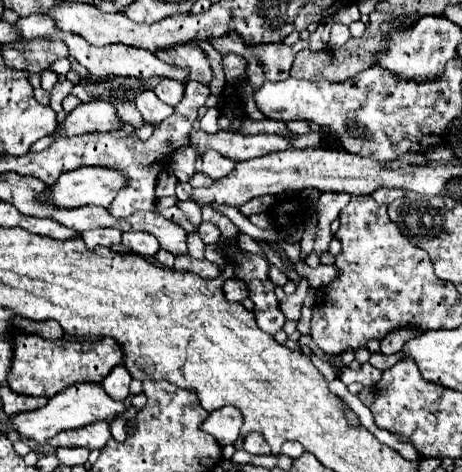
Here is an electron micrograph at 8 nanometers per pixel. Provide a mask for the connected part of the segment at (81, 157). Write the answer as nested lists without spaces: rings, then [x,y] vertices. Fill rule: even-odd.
[[[188,82],[184,90],[184,98],[174,106],[174,114],[158,124],[148,140],[140,140],[134,134],[128,134],[124,130],[110,130],[104,134],[82,134],[74,138],[60,138],[54,144],[48,146],[50,152],[28,152],[20,156],[20,174],[22,176],[32,176],[42,180],[44,184],[54,184],[62,172],[70,172],[82,166],[102,166],[116,170],[124,176],[126,186],[118,192],[114,202],[108,206],[108,212],[114,218],[126,218],[138,210],[154,210],[156,208],[156,198],[154,198],[154,184],[158,174],[168,166],[172,160],[172,154],[190,144],[190,132],[192,124],[198,116],[198,110],[206,104],[206,98],[210,96],[210,90],[206,84],[198,82]],[[32,156],[34,156],[34,168],[32,168]]]

